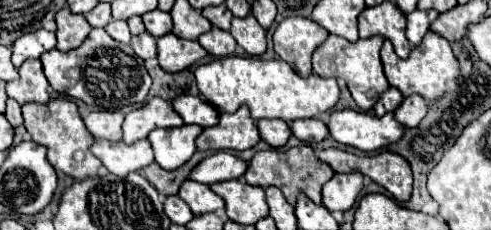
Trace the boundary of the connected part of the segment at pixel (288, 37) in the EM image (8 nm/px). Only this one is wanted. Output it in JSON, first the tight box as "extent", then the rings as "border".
{"extent":[273,16,327,76],"border":[[[289,16],[279,22],[273,42],[275,54],[295,68],[299,76],[309,76],[311,70],[311,54],[313,50],[327,38],[325,28],[315,24],[311,18]]]}

